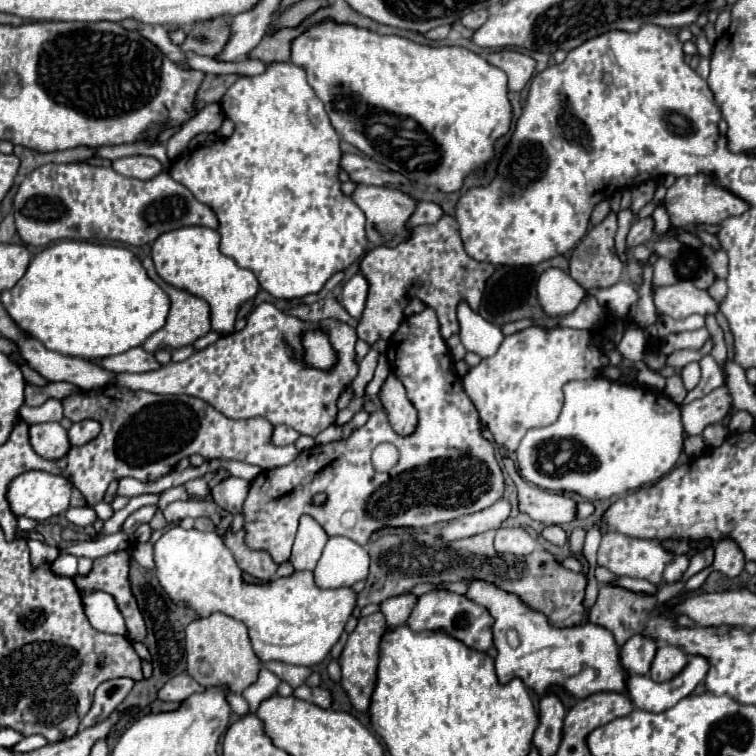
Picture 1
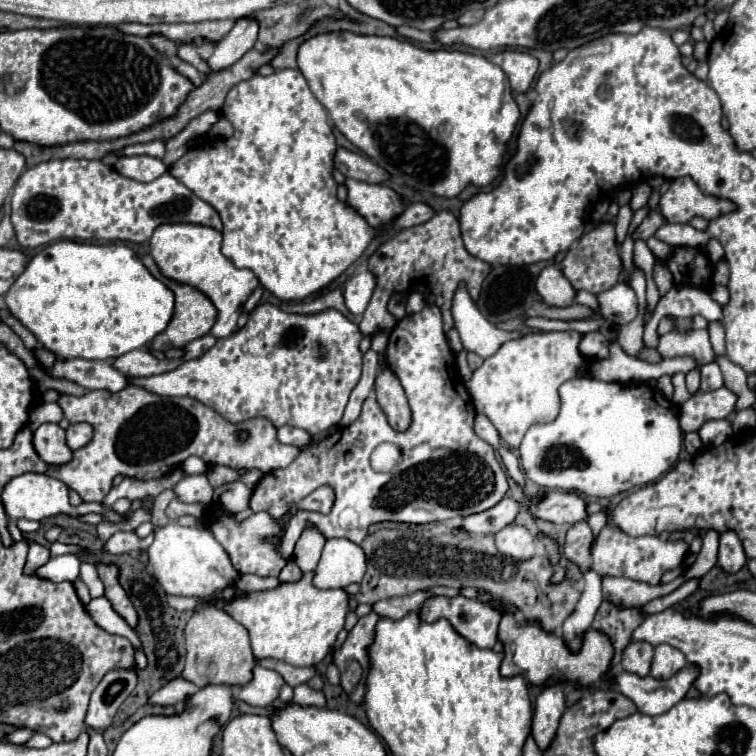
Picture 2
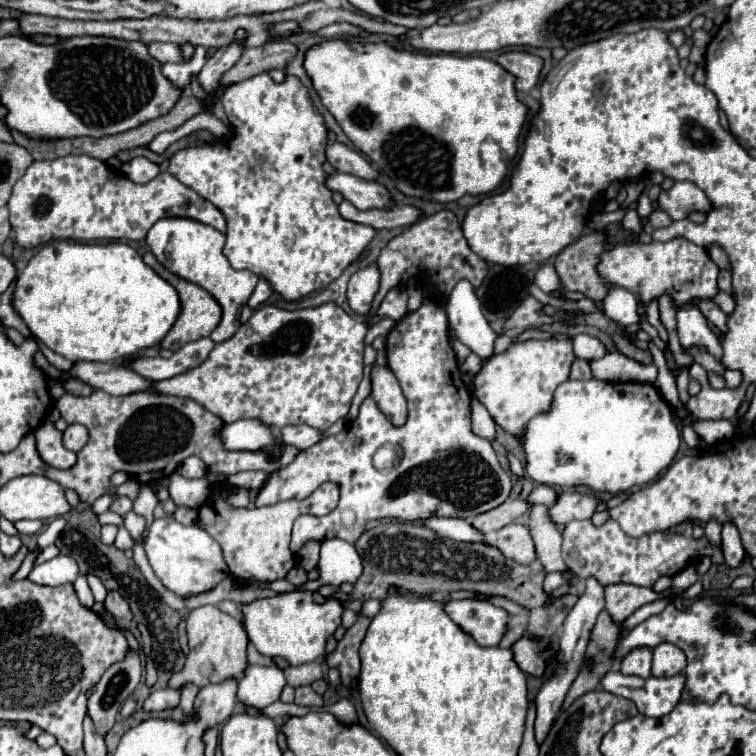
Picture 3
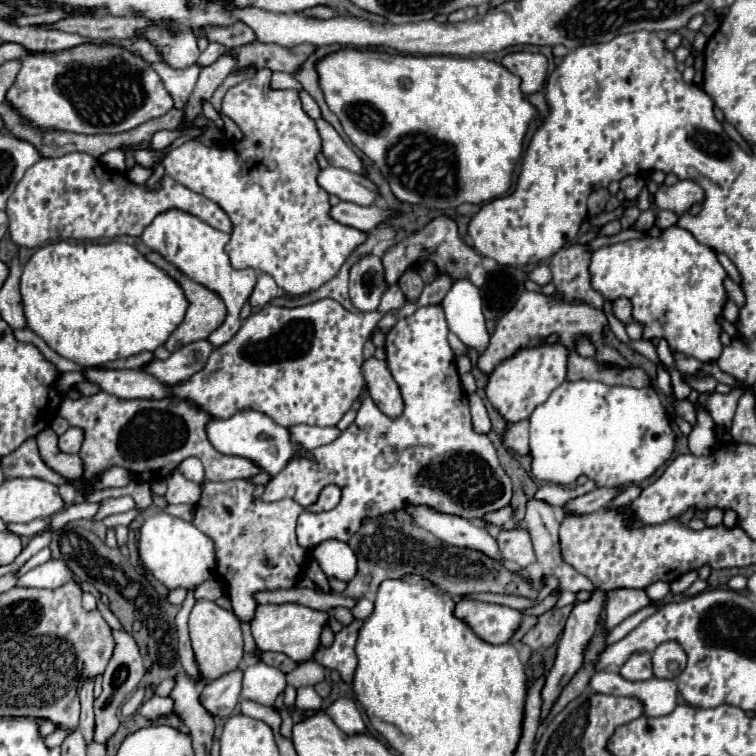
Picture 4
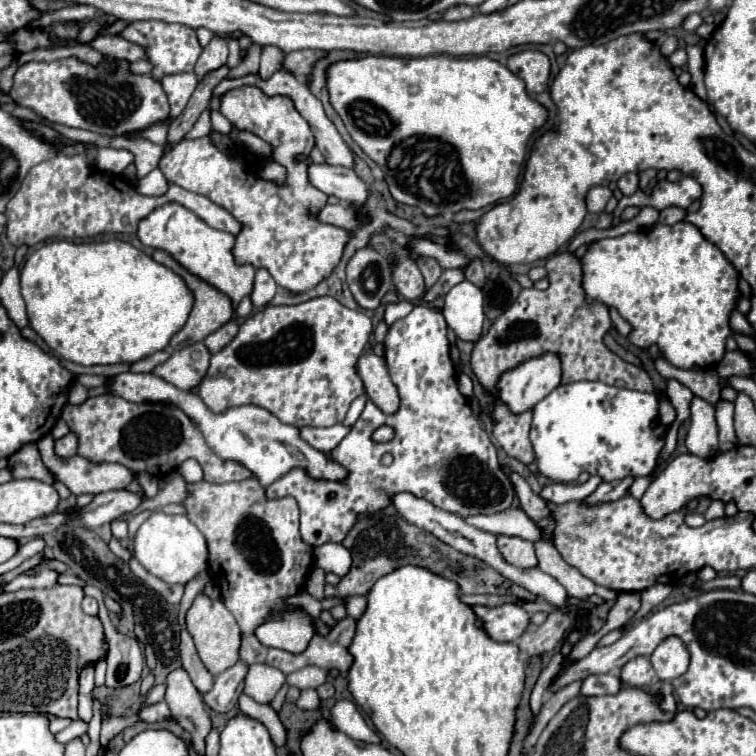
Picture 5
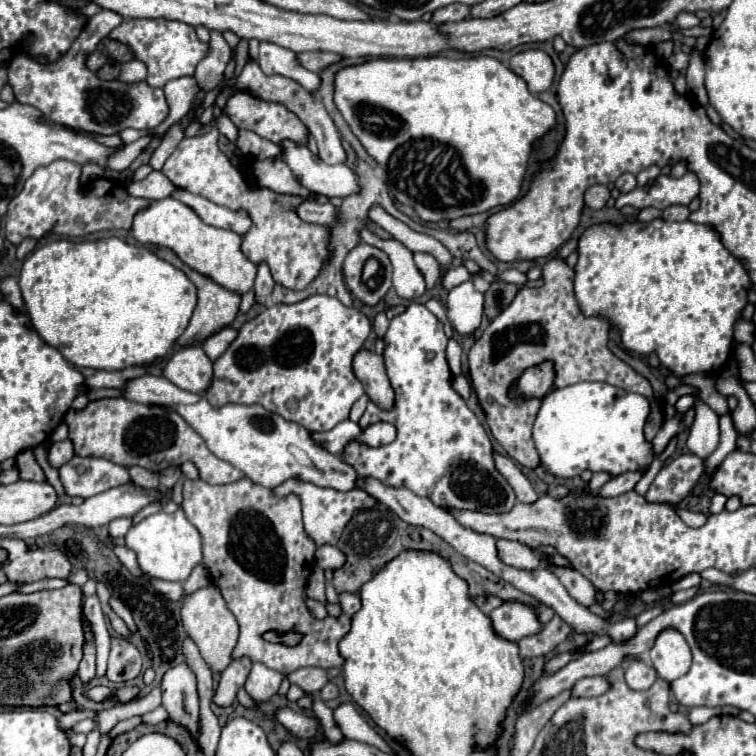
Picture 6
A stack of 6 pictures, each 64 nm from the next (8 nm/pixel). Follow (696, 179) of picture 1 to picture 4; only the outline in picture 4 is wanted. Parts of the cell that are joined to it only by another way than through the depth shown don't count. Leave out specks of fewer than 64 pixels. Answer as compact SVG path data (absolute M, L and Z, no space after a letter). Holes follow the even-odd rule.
M680 180L674 186L660 186L656 192L656 206L660 210L670 210L678 218L690 210L692 204L704 202L702 188L692 180Z

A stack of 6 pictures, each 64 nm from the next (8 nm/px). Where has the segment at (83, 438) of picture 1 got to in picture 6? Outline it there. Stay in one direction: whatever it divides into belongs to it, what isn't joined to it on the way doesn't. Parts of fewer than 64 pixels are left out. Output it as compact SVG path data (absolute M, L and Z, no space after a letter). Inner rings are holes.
M66 438L66 440L62 440L62 442L54 442L54 444L52 444L50 454L48 454L48 462L50 462L50 466L60 468L60 466L66 464L72 456L74 456L74 444Z

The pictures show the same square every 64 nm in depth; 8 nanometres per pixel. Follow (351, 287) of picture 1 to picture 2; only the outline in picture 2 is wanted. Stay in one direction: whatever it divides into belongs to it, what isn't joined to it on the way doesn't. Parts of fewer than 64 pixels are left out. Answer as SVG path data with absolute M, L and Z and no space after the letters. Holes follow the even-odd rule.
M370 272L356 274L346 282L344 300L346 300L348 310L354 316L360 316L366 310L370 296L372 296L372 290L374 290L374 276Z

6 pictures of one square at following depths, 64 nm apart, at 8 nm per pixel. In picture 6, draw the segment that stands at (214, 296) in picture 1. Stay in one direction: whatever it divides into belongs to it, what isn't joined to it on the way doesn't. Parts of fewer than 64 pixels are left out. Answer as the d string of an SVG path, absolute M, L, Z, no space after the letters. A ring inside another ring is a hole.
M174 198L156 200L146 210L138 212L134 216L132 234L140 244L170 248L192 270L200 272L202 276L214 280L216 284L220 284L222 288L226 288L238 296L250 292L254 286L256 266L240 252L242 236L234 234L230 230L222 230L222 228L204 224L192 208L188 208L186 204L182 204ZM226 326L226 328L222 328L220 332L216 332L216 334L212 334L210 338L206 338L204 340L204 344L202 344L202 348L204 348L204 352L208 354L208 358L210 360L216 360L228 346L230 346L230 342L236 338L236 330L232 328L232 326Z

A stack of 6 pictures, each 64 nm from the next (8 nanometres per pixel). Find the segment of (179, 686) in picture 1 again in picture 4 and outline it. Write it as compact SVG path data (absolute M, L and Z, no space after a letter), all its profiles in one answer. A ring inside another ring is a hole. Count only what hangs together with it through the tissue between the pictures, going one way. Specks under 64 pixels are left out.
M153 695L140 707L142 716L150 720L155 720L162 714L170 714L172 710L174 710L174 700L170 696Z

